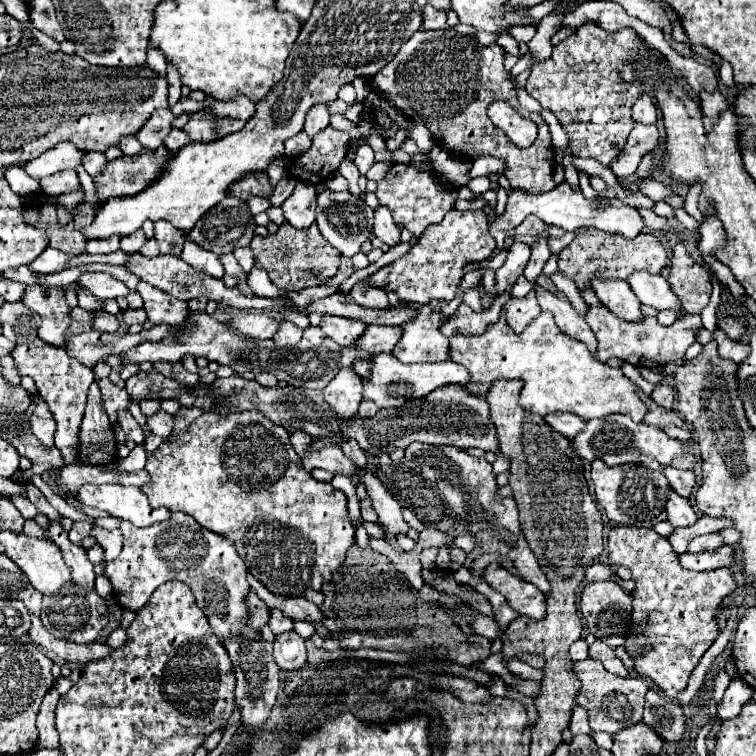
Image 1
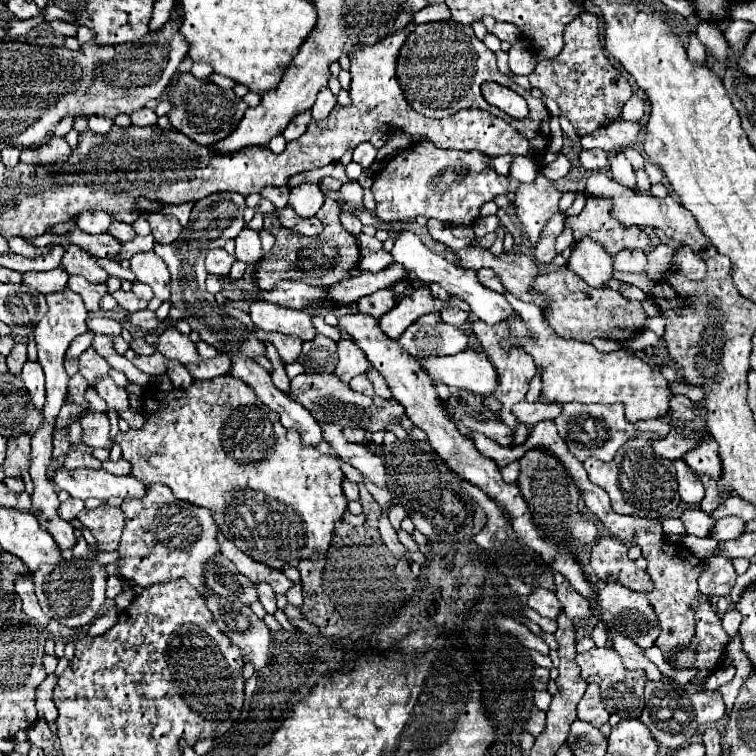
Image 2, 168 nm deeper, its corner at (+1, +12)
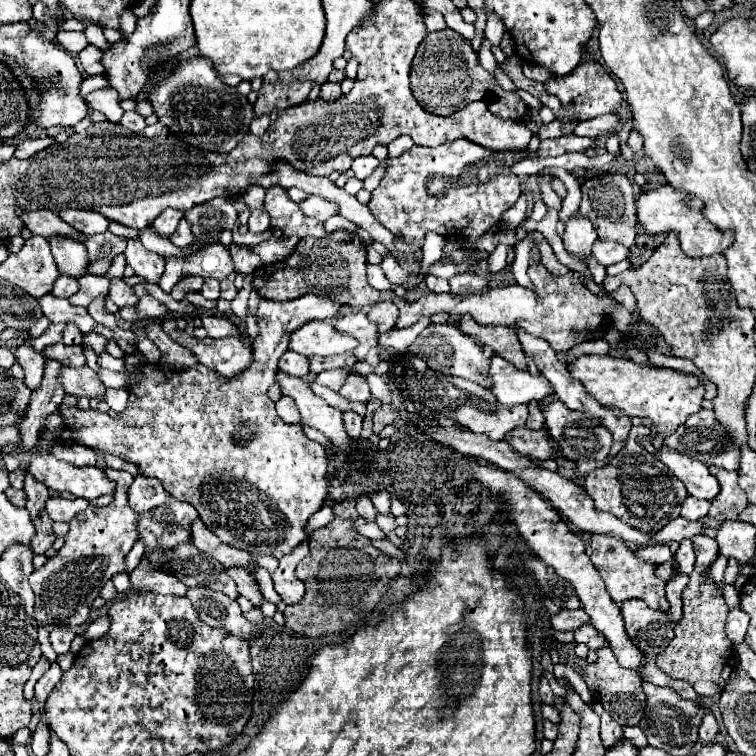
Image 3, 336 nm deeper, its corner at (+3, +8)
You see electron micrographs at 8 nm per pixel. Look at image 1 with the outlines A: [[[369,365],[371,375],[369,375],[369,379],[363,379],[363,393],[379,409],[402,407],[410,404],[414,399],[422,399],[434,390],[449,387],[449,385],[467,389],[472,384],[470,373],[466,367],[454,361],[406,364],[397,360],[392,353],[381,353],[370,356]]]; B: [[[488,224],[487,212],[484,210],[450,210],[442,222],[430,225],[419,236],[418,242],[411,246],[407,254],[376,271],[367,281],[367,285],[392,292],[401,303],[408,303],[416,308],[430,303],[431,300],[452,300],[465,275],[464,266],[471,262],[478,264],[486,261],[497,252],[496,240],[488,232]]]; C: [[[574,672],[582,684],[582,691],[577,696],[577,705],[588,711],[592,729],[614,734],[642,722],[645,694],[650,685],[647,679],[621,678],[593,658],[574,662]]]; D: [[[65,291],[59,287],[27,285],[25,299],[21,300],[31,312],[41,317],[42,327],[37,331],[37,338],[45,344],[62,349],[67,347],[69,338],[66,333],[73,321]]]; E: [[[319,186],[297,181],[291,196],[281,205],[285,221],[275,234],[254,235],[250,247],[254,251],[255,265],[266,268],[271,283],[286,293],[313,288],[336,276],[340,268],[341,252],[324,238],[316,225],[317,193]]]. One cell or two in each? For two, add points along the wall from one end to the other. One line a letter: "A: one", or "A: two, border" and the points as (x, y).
A: one
B: one
C: one
D: one
E: two, border (285, 221), (299, 228), (315, 223)

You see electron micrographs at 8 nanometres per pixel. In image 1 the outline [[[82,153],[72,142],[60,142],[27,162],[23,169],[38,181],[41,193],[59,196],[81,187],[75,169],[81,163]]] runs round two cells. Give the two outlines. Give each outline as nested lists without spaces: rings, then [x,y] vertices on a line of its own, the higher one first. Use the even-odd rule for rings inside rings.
[[[60,142],[38,158],[27,162],[23,169],[31,178],[38,181],[62,170],[76,169],[81,163],[82,153],[83,151],[78,150],[72,142]]]
[[[67,169],[45,176],[38,180],[40,192],[47,196],[59,196],[72,192],[81,187],[79,177],[75,169]]]

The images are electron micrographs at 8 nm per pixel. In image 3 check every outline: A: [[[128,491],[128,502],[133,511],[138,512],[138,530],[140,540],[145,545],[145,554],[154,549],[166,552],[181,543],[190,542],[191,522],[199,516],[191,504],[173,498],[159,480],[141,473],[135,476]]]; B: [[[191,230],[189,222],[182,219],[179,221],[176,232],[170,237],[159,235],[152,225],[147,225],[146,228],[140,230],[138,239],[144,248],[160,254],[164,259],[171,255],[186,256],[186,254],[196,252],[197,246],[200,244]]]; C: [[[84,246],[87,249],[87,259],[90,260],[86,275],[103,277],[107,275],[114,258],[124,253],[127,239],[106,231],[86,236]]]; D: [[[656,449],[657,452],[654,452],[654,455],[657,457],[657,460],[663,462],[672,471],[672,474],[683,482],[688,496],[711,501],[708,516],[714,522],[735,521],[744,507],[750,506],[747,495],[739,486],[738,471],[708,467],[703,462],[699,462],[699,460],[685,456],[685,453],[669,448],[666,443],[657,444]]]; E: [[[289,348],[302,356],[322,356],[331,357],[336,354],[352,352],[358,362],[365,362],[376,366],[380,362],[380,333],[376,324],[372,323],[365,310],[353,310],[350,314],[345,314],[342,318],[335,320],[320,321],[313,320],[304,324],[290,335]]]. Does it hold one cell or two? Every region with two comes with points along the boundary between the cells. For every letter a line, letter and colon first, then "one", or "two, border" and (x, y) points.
A: one
B: two, border (167, 238), (182, 249), (191, 246), (196, 247)
C: one
D: two, border (710, 467), (709, 470), (716, 477), (720, 487), (718, 493), (711, 501)
E: two, border (333, 320), (333, 324), (342, 333), (351, 335), (357, 341), (352, 351)

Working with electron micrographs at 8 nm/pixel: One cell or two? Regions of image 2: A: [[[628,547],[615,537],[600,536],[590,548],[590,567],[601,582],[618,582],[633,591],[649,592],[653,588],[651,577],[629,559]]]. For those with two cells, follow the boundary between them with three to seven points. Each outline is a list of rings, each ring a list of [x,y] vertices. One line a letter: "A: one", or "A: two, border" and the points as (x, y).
A: one

